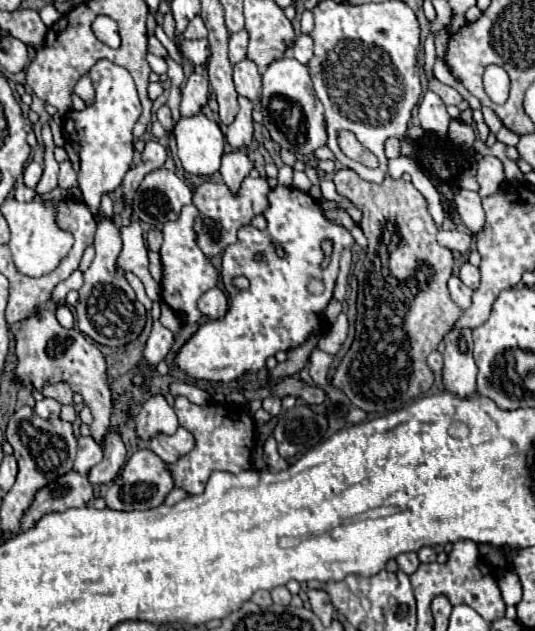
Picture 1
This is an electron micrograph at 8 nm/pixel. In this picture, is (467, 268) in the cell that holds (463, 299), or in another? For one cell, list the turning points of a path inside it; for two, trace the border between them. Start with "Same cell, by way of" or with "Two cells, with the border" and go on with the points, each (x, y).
Two cells, with the border (458, 274), (460, 280), (473, 291)

